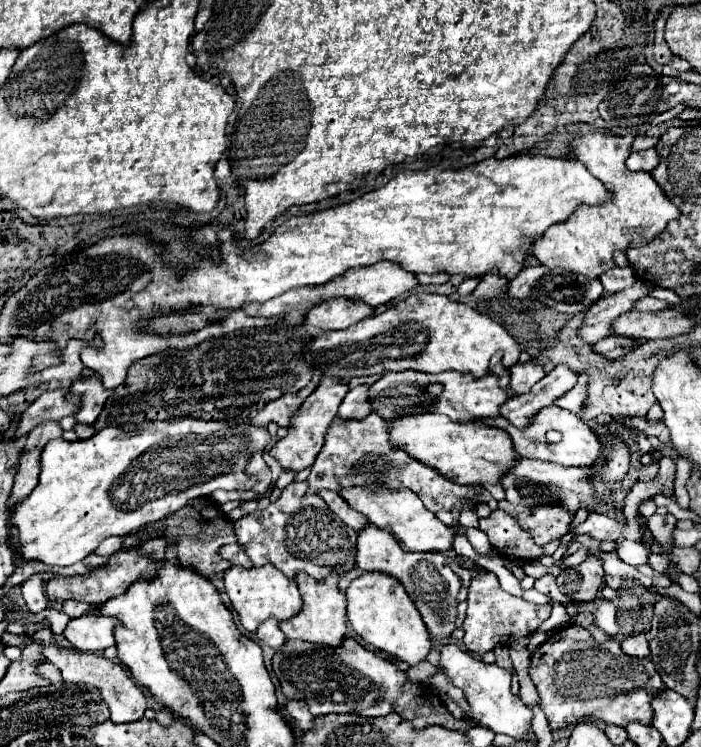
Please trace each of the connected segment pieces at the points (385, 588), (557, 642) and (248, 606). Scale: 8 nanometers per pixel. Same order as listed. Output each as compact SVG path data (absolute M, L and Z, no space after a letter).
M361 574L347 588L347 618L353 630L373 648L415 666L423 662L431 650L431 638L411 604L411 598L403 592L403 586L387 574Z
M565 626L532 654L529 676L539 692L539 704L551 730L573 726L593 718L607 724L627 726L633 720L653 720L651 702L665 690L655 664L649 658L623 654L619 642L595 642L581 626Z
M231 566L225 572L223 580L225 580L225 590L233 604L233 610L239 614L241 626L247 632L255 632L259 628L259 624L265 622L267 618L275 618L277 622L289 620L289 618L297 616L303 608L297 584L289 582L285 578L285 574L281 574L275 566L261 566L261 568L249 568L249 570L245 570L241 566L239 568Z

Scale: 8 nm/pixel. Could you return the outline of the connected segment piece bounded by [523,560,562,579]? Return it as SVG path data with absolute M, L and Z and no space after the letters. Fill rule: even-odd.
M536 560L523 565L523 570L526 575L537 579L541 578L545 574L553 574L557 577L561 573L562 569L555 564L553 566L546 567Z

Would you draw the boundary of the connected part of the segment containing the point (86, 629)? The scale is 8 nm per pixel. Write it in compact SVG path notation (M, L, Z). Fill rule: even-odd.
M81 616L71 618L63 636L79 652L103 652L107 646L115 644L113 630L115 618L105 616Z

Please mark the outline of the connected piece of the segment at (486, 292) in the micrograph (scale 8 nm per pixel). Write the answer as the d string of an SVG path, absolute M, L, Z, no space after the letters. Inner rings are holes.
M495 270L495 272L489 272L489 274L481 276L477 288L475 288L471 294L473 294L475 298L479 298L479 300L491 300L491 298L495 298L501 290L505 292L507 284L509 284L509 280L501 278L501 276L497 274L497 270Z

